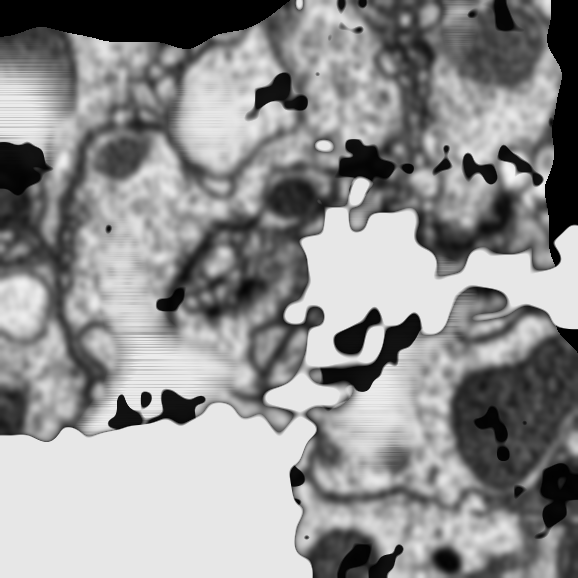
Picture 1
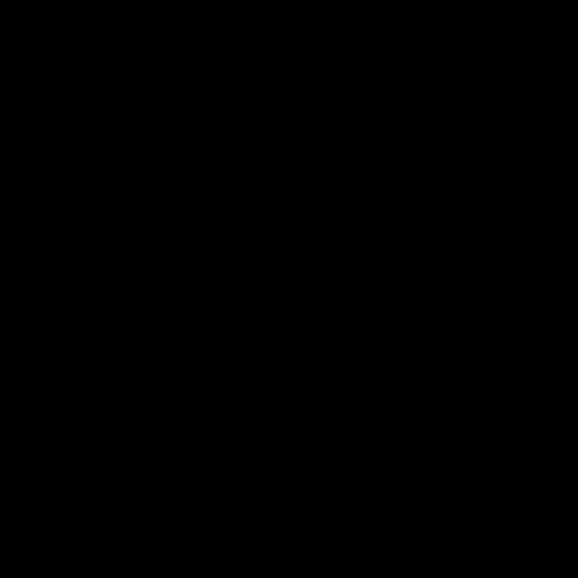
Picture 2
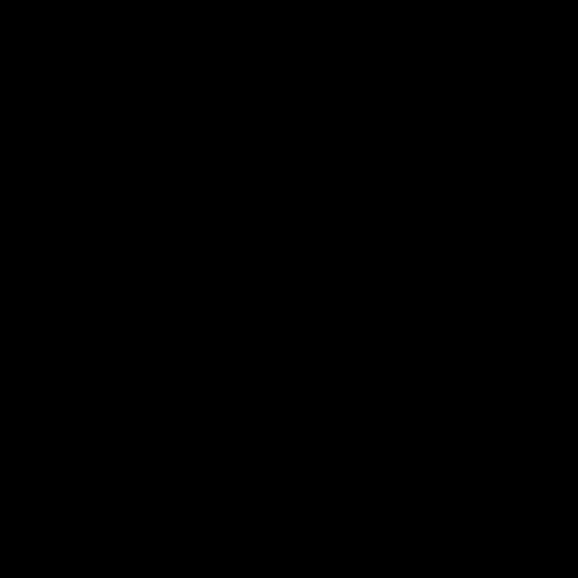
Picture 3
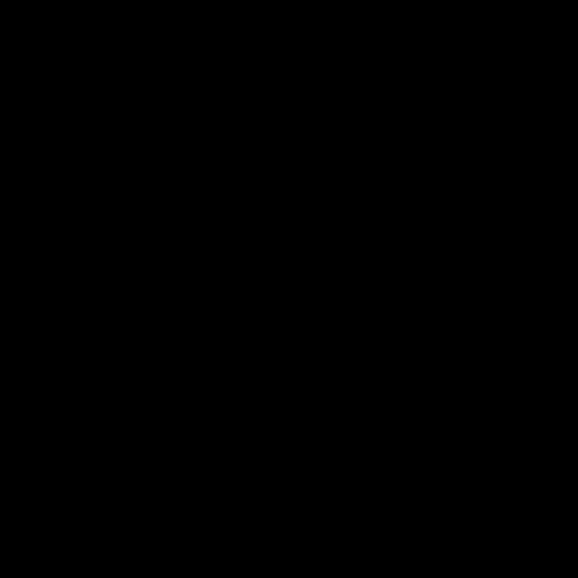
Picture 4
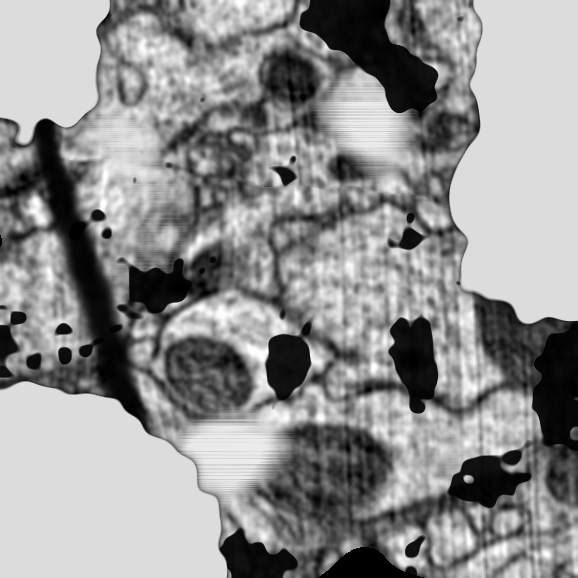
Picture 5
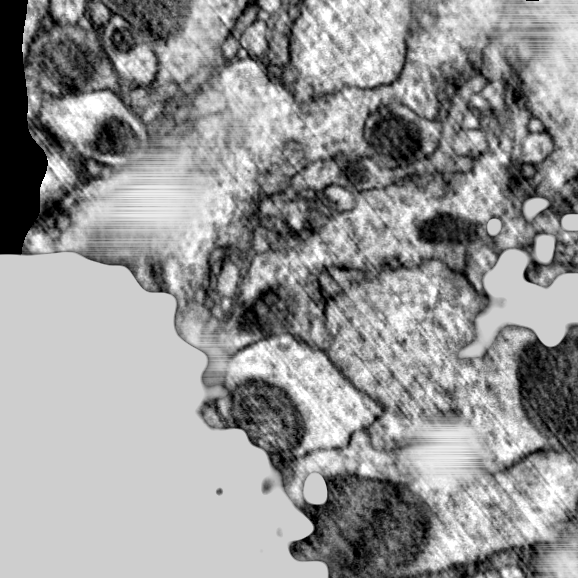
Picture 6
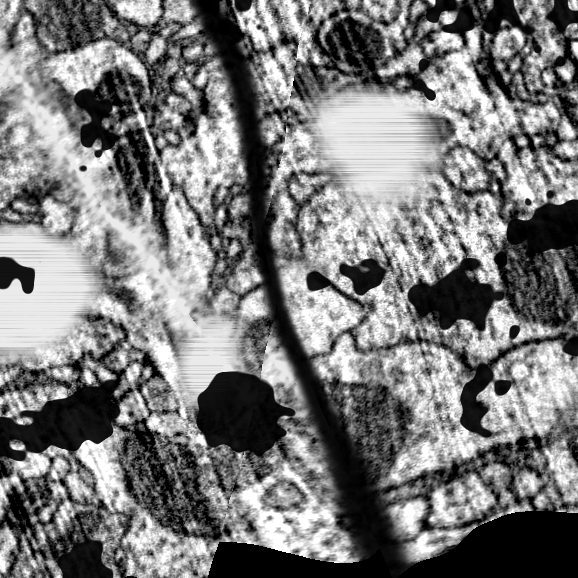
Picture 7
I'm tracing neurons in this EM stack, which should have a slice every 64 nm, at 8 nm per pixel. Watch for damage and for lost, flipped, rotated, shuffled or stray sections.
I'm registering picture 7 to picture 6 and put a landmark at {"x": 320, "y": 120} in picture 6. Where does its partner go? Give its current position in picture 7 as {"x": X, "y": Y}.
{"x": 260, "y": 79}

